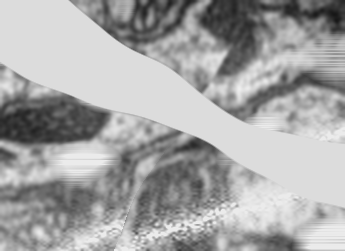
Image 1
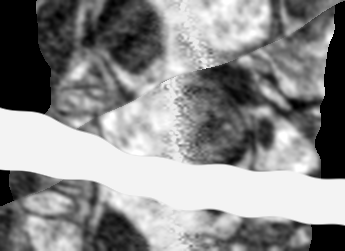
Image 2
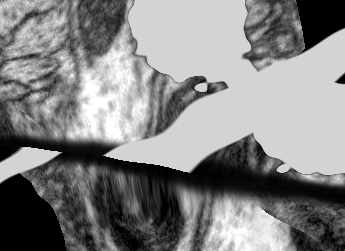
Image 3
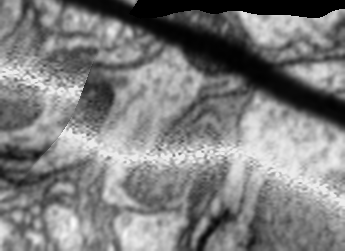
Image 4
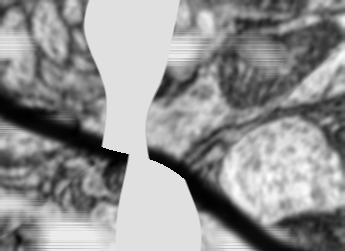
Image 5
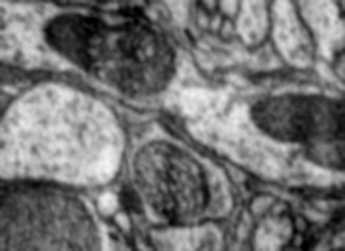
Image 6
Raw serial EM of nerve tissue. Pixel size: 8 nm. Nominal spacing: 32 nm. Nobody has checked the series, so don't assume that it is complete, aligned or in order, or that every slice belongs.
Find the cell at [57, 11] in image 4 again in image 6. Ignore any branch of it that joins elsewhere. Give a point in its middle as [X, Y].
[324, 19]

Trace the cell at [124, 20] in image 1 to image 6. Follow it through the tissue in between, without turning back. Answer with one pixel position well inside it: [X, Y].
[252, 24]

